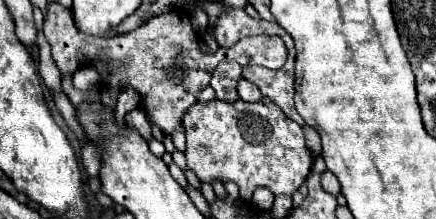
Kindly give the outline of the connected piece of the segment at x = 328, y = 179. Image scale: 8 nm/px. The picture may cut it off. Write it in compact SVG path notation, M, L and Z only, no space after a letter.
M326 170L326 172L322 174L322 186L324 186L326 192L330 192L330 194L334 194L334 196L340 194L340 184L338 184L336 176L334 176L330 170Z

